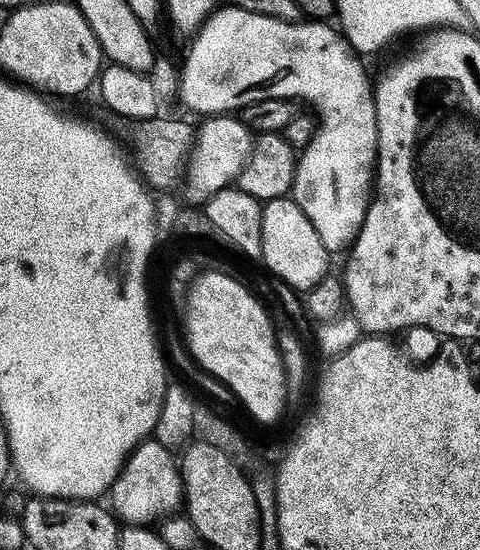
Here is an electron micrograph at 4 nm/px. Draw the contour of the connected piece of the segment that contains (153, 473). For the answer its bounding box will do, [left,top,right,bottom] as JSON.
[112,439,184,527]

